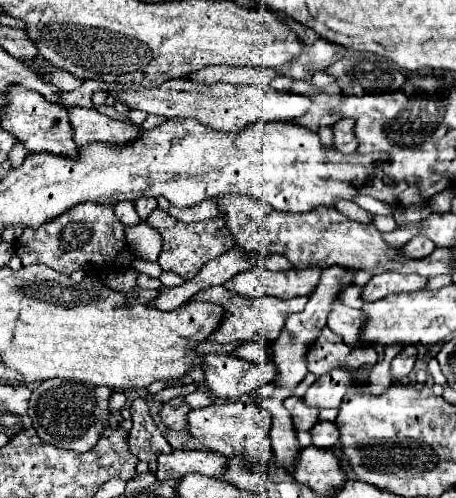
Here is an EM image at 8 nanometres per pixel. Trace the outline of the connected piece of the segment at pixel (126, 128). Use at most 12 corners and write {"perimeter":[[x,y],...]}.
{"perimeter":[[69,109],[79,147],[123,147],[139,139],[141,127],[115,121],[97,109]]}

